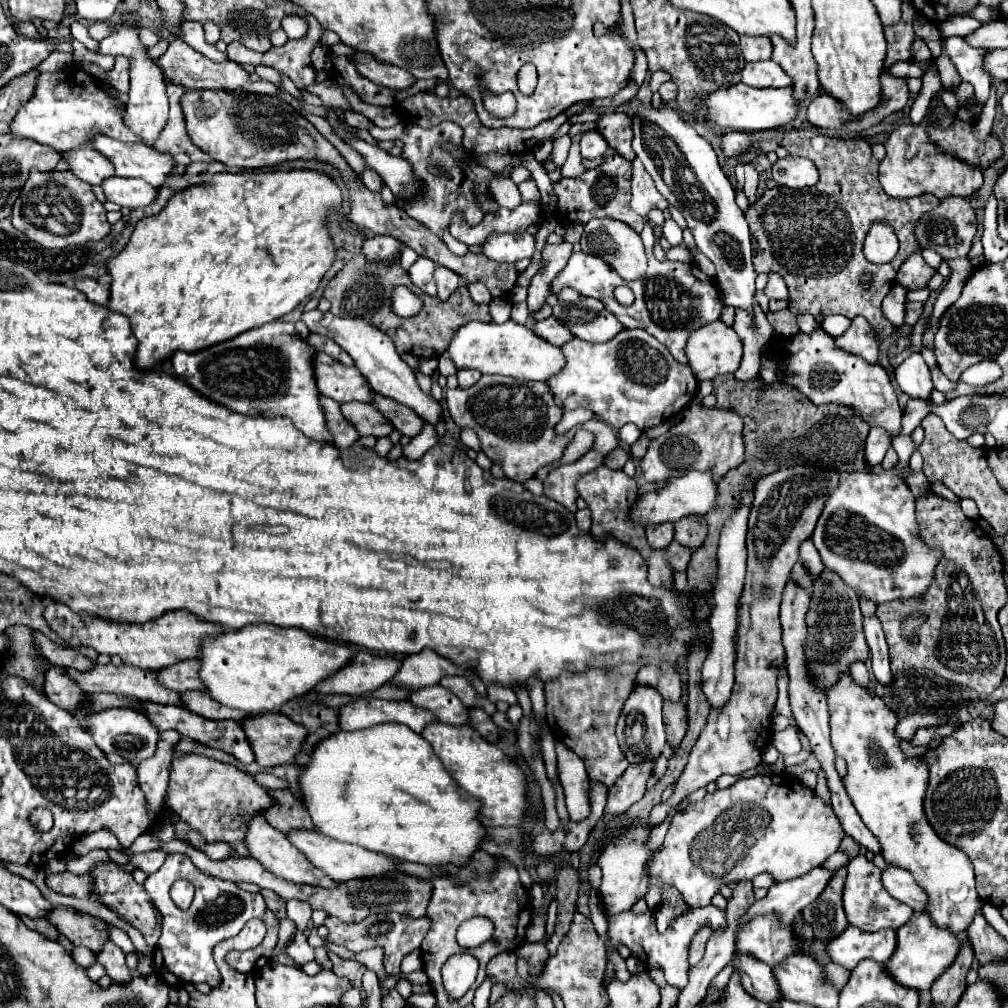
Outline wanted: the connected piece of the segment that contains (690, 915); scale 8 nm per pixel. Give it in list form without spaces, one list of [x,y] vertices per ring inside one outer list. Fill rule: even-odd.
[[[708,905],[702,909],[692,909],[692,911],[684,913],[682,917],[678,917],[664,935],[656,931],[654,911],[648,911],[642,915],[634,915],[632,911],[624,911],[624,913],[608,917],[608,937],[610,937],[612,947],[618,947],[620,943],[626,945],[638,957],[638,961],[642,961],[644,965],[660,963],[666,971],[666,981],[672,987],[682,991],[686,987],[686,981],[688,981],[688,947],[690,947],[692,937],[696,935],[696,931],[704,923],[712,923],[714,931],[720,929],[722,925],[726,925],[726,911],[720,911],[714,905]]]

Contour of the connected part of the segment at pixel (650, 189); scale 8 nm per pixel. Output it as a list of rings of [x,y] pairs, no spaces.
[[[638,157],[634,159],[632,165],[634,165],[632,199],[630,199],[632,211],[636,211],[640,217],[646,217],[652,207],[666,209],[666,207],[668,207],[668,201],[658,193],[656,185],[652,183],[652,177],[646,173],[646,169],[644,169],[644,165],[638,161]]]

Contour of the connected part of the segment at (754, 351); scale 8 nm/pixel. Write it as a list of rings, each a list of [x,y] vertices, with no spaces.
[[[738,309],[736,321],[734,321],[734,331],[738,333],[738,337],[744,343],[742,365],[734,373],[734,377],[738,381],[752,381],[752,379],[756,379],[756,375],[760,371],[760,349],[762,349],[762,345],[766,345],[772,339],[774,329],[768,323],[762,309],[758,309],[758,317],[750,317],[750,313]]]

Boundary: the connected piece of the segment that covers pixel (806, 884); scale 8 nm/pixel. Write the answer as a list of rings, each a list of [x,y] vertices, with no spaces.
[[[816,867],[810,873],[776,883],[774,887],[768,889],[768,895],[764,899],[756,901],[748,909],[746,917],[742,917],[742,925],[750,921],[754,915],[772,913],[772,911],[782,915],[782,925],[792,925],[794,917],[802,913],[802,909],[810,905],[824,891],[824,887],[832,877],[834,877],[834,871]]]

